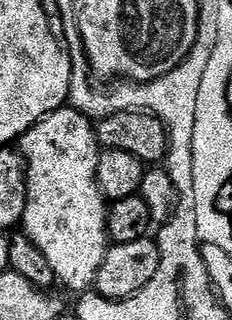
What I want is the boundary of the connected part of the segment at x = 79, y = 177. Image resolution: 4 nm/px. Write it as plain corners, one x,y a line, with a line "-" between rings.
71,108
55,110
19,138
18,149
28,165
23,233
36,245
38,252
46,256
61,287
91,291
110,245
110,206
98,184
102,147
96,139
93,119

